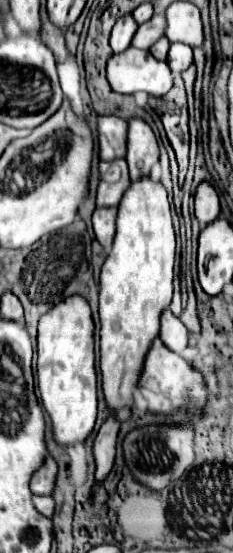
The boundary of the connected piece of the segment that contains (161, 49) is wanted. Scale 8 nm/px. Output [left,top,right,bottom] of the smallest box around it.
[150,38,170,60]

